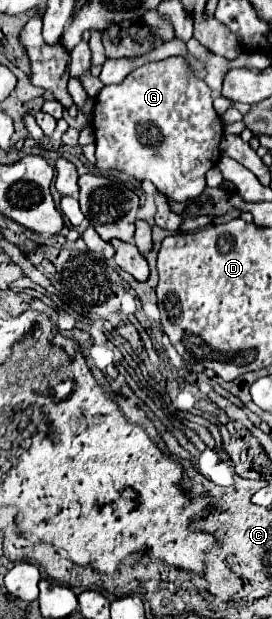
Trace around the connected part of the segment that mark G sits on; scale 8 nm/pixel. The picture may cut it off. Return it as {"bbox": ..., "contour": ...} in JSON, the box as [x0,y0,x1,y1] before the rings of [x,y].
{"bbox":[92,56,224,202],"contour":[[[182,56],[148,62],[130,72],[124,82],[104,86],[94,104],[92,128],[96,136],[96,168],[116,170],[138,182],[150,180],[162,194],[176,202],[188,202],[202,196],[206,186],[206,172],[220,160],[220,140],[224,124],[212,106],[212,90],[198,78]]]}

